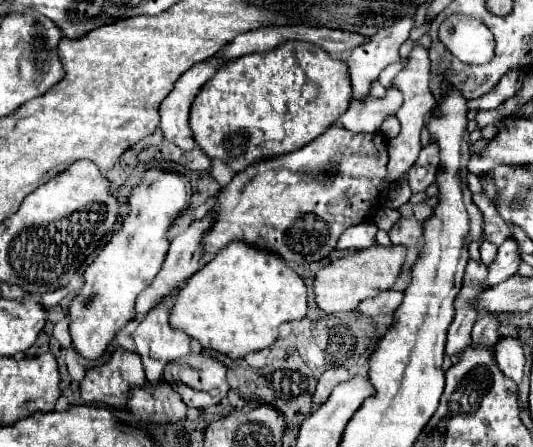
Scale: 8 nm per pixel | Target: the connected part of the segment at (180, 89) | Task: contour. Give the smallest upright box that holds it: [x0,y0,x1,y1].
[160,57,220,151]

